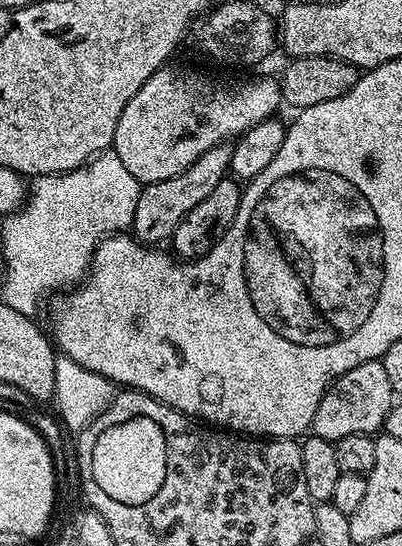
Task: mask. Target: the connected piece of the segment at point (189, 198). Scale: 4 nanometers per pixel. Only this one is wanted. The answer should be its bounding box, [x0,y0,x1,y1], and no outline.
[130,145,230,246]

